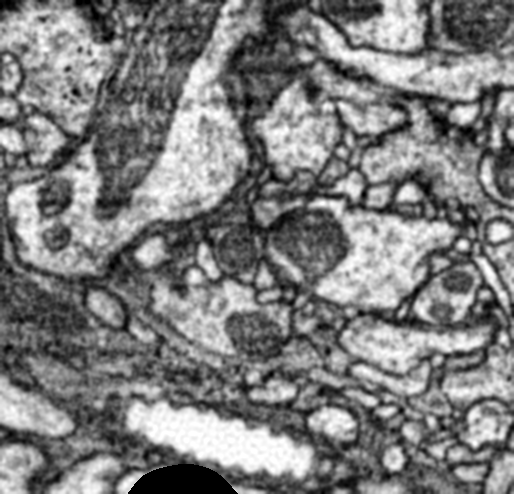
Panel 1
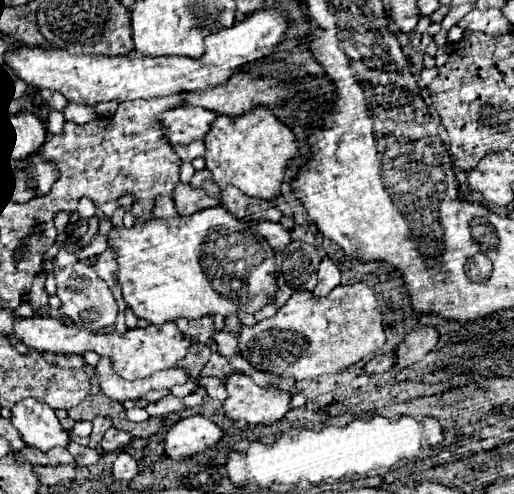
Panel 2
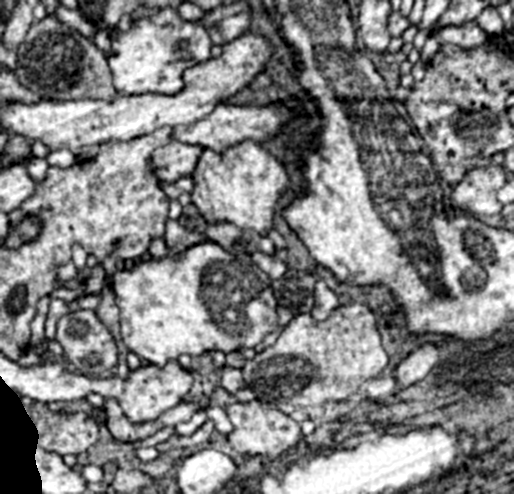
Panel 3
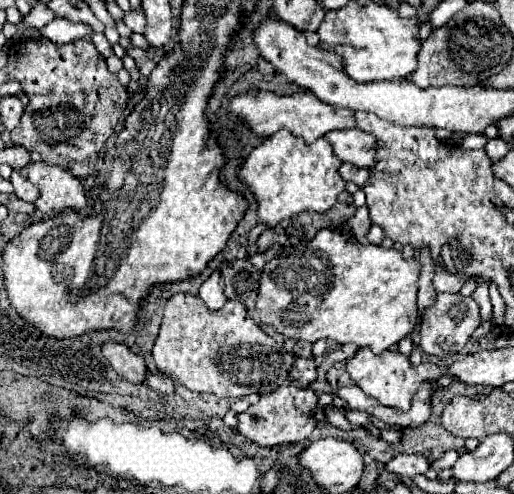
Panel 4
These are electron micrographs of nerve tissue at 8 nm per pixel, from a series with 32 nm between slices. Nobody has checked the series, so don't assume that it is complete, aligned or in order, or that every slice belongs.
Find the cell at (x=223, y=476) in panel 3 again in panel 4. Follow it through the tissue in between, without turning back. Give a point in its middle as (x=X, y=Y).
(x=337, y=465)

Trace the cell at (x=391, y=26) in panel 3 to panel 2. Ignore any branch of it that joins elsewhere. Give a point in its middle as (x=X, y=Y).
(x=429, y=2)

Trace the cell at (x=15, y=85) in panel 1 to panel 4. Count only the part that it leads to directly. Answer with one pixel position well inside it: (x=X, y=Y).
(x=11, y=109)

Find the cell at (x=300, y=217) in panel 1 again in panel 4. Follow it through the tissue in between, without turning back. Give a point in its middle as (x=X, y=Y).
(x=334, y=289)

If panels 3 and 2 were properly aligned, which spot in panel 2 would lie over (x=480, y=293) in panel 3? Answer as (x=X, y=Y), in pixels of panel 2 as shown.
(x=484, y=282)

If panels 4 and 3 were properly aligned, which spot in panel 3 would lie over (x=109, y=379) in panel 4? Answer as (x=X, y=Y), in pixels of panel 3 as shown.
(x=430, y=385)

